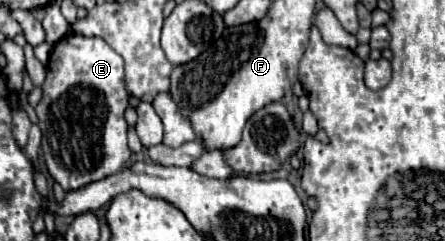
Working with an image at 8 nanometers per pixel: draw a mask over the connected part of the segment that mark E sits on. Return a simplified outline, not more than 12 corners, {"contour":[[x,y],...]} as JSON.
{"contour":[[69,33],[35,111],[49,175],[73,191],[121,171],[123,57]]}

